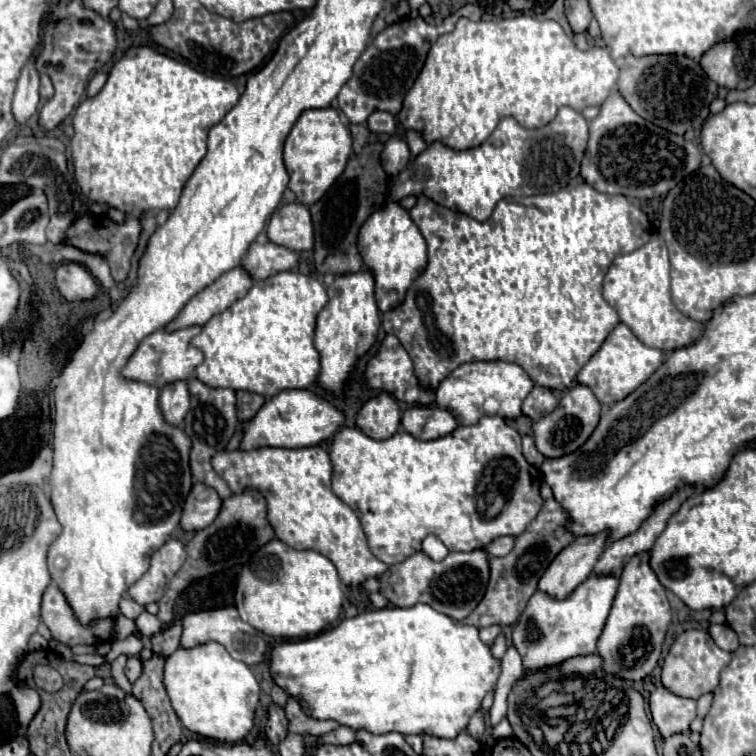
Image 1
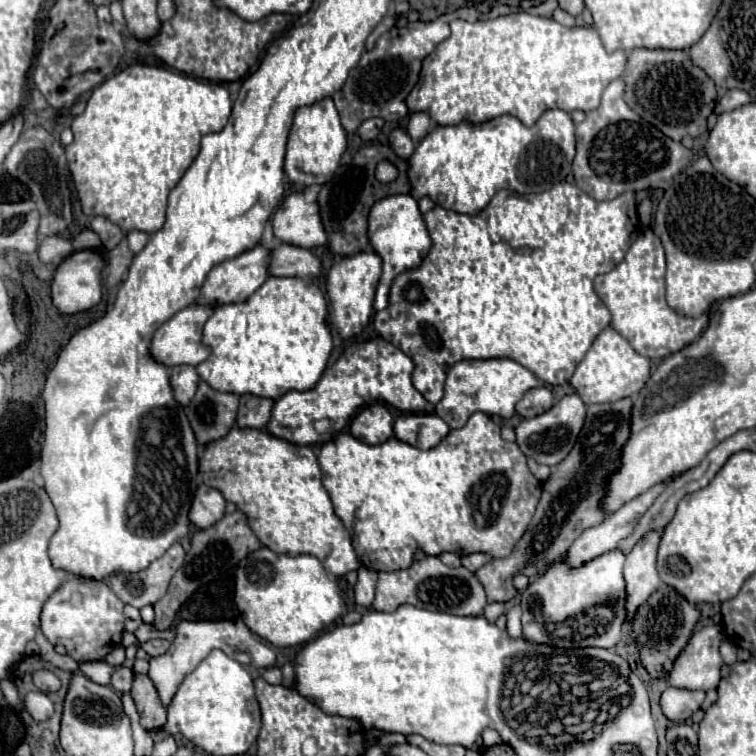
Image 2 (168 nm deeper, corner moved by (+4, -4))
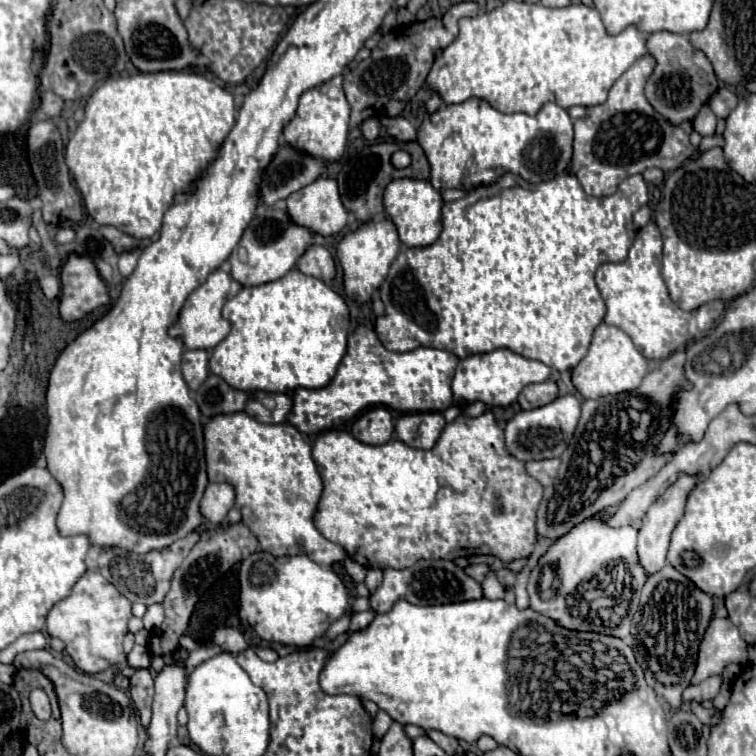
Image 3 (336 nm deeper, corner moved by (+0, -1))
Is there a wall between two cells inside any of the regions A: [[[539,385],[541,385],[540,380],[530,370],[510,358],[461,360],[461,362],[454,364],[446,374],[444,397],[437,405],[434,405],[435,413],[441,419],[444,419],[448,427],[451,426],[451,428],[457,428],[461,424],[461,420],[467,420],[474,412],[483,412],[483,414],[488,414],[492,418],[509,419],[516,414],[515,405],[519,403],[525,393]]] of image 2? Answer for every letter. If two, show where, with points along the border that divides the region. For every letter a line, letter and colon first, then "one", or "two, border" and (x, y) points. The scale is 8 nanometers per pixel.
A: one

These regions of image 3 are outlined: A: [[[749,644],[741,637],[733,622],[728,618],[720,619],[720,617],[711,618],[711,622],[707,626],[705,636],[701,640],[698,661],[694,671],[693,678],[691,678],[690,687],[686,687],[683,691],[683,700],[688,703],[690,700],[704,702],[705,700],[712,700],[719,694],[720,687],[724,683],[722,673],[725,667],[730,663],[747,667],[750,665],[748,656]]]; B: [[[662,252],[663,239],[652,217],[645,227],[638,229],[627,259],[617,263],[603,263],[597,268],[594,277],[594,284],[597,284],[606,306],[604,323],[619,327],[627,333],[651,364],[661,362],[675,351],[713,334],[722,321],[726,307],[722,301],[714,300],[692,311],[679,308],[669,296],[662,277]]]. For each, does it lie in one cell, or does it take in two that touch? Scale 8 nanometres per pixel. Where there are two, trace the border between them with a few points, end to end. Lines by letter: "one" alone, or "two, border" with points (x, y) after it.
A: two, border (721, 675), (714, 674), (692, 684)
B: one

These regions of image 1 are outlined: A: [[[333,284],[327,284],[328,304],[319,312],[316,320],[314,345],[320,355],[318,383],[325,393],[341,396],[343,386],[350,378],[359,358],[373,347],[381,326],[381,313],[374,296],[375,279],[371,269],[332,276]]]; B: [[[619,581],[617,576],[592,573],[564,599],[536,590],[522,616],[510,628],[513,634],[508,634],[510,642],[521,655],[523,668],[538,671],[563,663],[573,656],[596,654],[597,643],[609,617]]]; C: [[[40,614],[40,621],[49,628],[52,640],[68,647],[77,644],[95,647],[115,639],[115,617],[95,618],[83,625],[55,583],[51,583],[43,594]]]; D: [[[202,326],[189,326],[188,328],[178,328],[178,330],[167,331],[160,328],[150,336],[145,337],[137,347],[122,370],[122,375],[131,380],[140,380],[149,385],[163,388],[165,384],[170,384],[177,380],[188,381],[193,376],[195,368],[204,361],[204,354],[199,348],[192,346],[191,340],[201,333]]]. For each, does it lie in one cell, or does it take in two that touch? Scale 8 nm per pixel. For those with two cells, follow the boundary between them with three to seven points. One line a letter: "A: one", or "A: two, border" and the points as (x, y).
A: one
B: one
C: one
D: one

